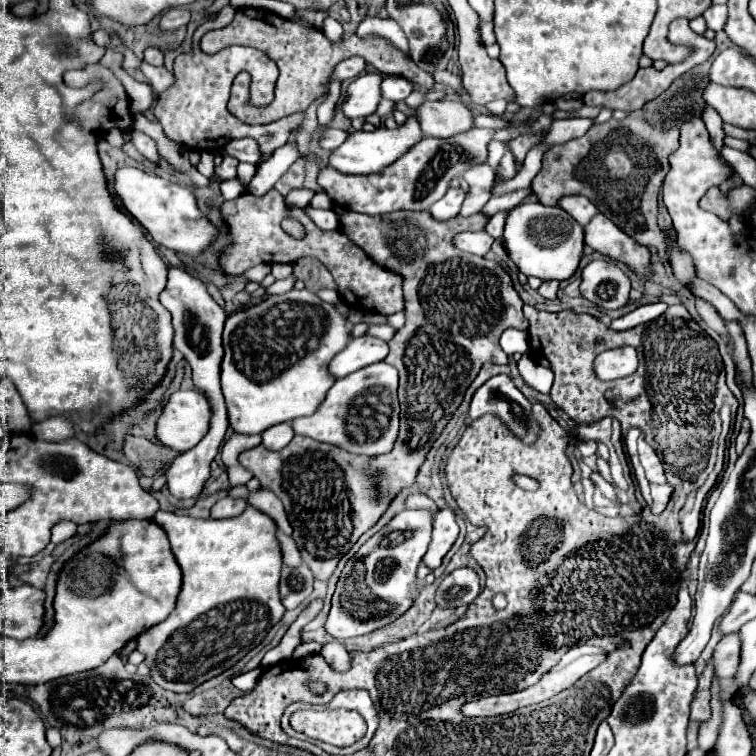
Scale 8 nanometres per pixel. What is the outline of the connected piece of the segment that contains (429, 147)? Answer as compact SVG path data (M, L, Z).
M471 129L449 139L423 137L397 163L385 167L381 173L345 175L341 171L333 171L333 167L323 167L319 171L317 183L331 197L333 203L363 215L383 215L403 209L427 211L435 201L439 201L447 193L451 179L487 161L487 145L493 139L493 135L493 129Z

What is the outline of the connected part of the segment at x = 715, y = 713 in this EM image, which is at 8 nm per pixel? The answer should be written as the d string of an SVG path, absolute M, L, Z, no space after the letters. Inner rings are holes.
M713 677L713 683L711 683L711 719L699 727L699 747L701 749L709 751L713 747L713 743L717 741L717 735L721 729L721 707L723 707L723 699L719 695L719 683L717 683L717 677Z

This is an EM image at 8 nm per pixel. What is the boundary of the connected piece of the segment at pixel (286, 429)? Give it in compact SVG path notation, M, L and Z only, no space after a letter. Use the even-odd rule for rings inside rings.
M281 423L281 425L265 429L261 435L263 435L263 445L269 451L279 451L293 439L293 429L289 423Z

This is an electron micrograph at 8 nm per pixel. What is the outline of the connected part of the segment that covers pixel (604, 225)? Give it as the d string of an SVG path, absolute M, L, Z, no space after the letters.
M597 215L589 221L589 225L585 225L585 243L597 253L625 263L641 279L651 279L655 275L651 265L651 251L641 247L633 237L625 235L605 215Z

